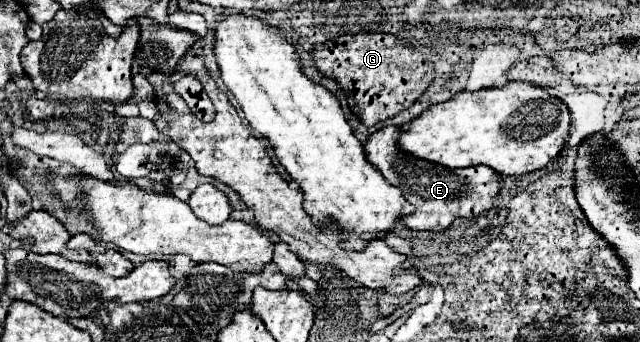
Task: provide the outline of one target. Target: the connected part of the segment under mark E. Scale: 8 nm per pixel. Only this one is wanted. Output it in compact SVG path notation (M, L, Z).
M386 126L382 130L376 130L368 136L364 142L364 150L368 156L368 162L374 164L390 182L392 186L400 186L404 198L416 206L414 214L408 214L402 218L402 222L412 230L432 230L440 232L452 224L454 218L476 218L478 214L492 208L494 196L500 190L498 188L498 174L494 174L488 166L470 166L464 170L446 168L440 164L430 164L426 160L418 160L402 150L398 146L402 130L398 126Z

